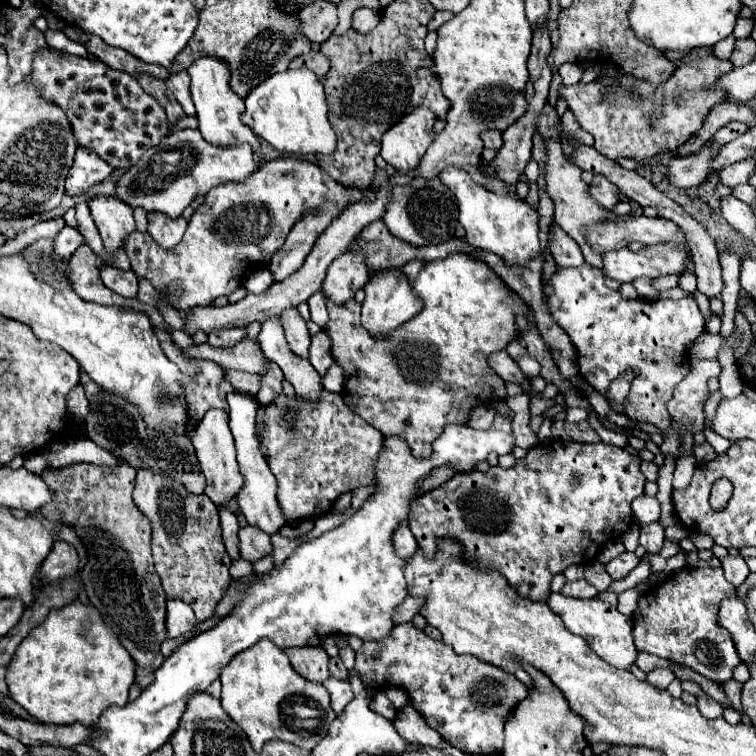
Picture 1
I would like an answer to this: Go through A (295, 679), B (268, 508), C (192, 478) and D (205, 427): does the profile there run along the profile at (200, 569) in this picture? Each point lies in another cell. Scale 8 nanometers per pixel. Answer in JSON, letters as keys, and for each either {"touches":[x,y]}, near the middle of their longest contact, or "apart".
{"A":"apart","B":"apart","C":{"touches":[183,485]},"D":{"touches":[211,500]}}

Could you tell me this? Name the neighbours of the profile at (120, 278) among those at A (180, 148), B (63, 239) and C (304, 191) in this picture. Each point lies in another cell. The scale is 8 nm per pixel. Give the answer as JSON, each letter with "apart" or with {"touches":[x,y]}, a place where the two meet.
{"A":"apart","B":"apart","C":{"touches":[134,273]}}

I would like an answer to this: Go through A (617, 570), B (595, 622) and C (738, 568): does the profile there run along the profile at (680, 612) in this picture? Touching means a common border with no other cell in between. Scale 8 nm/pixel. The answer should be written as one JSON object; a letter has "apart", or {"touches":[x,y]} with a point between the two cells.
{"A":"apart","B":{"touches":[632,635]},"C":{"touches":[725,576]}}

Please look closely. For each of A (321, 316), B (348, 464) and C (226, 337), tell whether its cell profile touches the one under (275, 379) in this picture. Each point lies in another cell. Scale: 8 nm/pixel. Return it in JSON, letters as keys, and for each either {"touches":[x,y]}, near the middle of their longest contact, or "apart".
{"A":"apart","B":{"touches":[275,400]},"C":"apart"}

